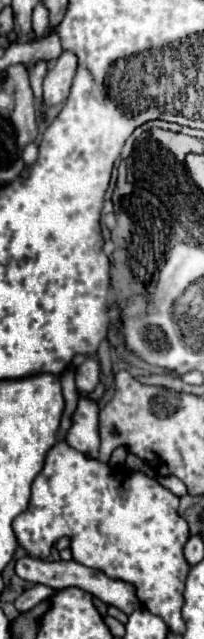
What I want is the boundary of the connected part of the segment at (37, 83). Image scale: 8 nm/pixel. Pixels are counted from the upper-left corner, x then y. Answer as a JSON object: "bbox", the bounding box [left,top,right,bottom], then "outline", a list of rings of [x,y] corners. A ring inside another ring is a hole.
{"bbox":[30,62,48,102],"outline":[[[40,62],[36,64],[34,68],[30,68],[30,82],[32,82],[32,90],[34,90],[34,96],[36,100],[42,102],[42,80],[46,76],[46,70],[48,70],[48,64],[46,62]]]}

